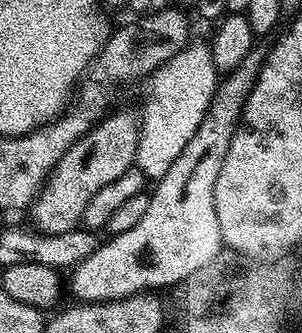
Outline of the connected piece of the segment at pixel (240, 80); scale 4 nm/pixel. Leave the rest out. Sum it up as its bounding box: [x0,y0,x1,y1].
[69,47,267,304]

